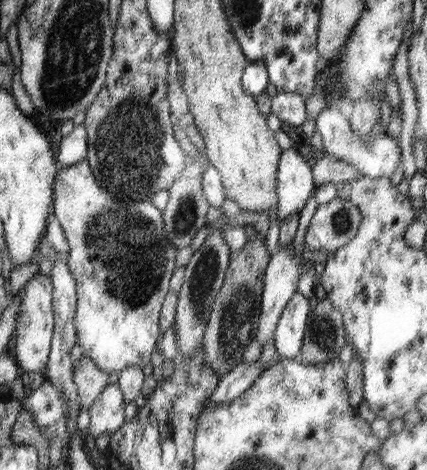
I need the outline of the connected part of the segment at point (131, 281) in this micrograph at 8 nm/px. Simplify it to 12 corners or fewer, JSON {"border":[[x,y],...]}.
{"border":[[88,159],[52,211],[76,344],[108,374],[151,362],[176,268],[163,212]]}

